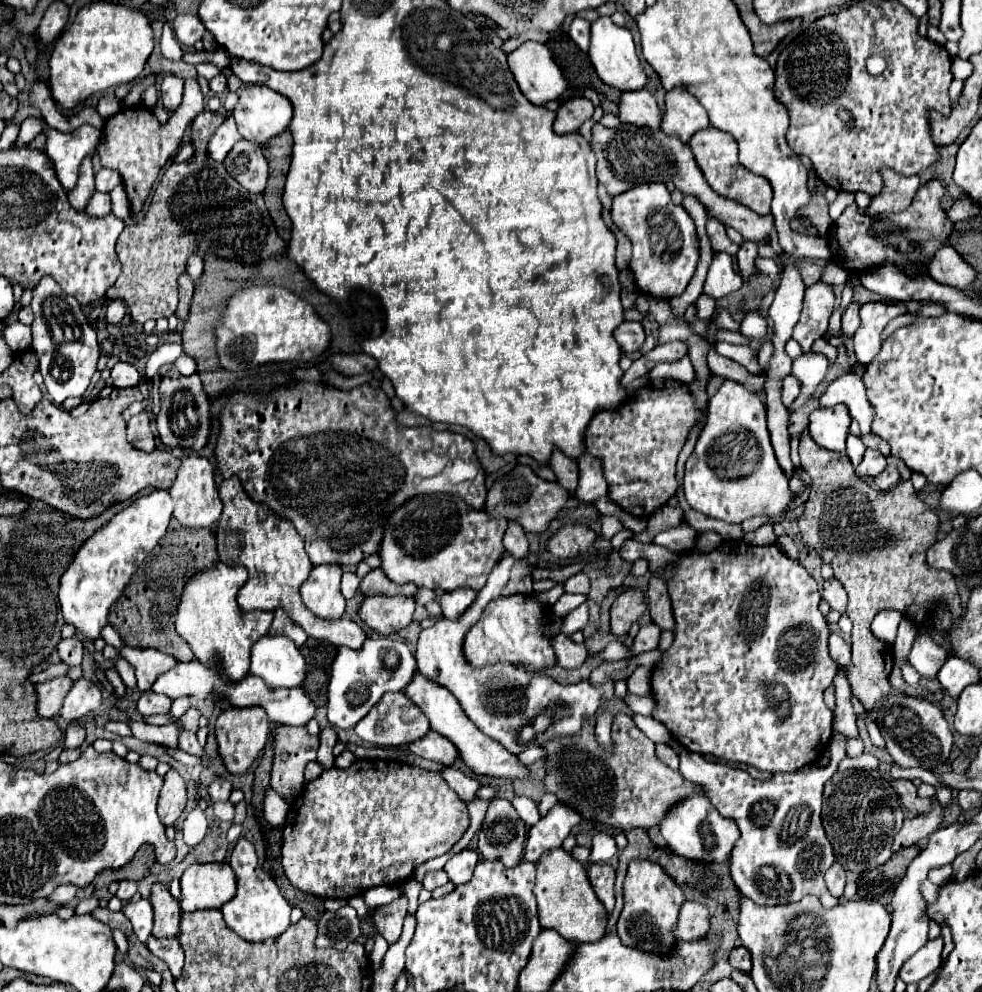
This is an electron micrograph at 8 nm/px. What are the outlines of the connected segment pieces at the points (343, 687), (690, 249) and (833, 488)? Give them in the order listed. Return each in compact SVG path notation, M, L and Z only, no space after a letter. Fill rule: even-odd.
M367 639L359 651L339 647L331 665L331 679L327 687L327 717L329 723L339 729L351 729L387 691L403 691L413 679L417 669L415 657L409 647L395 639Z
M643 183L623 195L615 195L611 217L633 243L629 269L637 289L665 301L679 297L699 265L699 237L693 219L681 205L673 205L667 187L663 183Z
M805 429L801 433L799 441L799 457L803 469L811 475L813 487L811 495L805 503L805 511L799 517L799 529L801 529L801 539L807 545L813 545L813 549L821 555L821 559L829 559L835 577L843 583L849 595L847 611L845 615L853 621L853 659L851 665L845 667L845 677L853 689L853 695L861 701L865 711L869 713L875 703L885 697L891 691L891 685L887 681L894 663L891 647L887 643L875 639L871 635L871 613L879 613L887 607L900 611L906 615L915 625L923 624L933 619L935 609L947 606L953 613L953 623L963 615L963 605L961 597L957 591L957 581L945 571L933 571L925 563L925 551L937 541L939 533L939 515L935 509L927 507L919 497L917 491L913 489L911 481L899 481L895 489L891 491L873 491L865 481L861 481L855 471L851 461L847 459L845 453L833 453L823 447L819 447L809 431Z

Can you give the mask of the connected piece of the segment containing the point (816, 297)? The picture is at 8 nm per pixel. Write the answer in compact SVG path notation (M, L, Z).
M823 281L813 283L811 287L805 289L803 311L799 323L793 329L793 339L799 341L803 351L811 349L813 341L825 335L829 317L833 313L833 303L835 303L833 289Z

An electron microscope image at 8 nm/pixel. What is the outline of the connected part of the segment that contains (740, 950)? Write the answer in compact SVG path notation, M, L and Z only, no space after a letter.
M735 947L729 955L729 963L735 969L741 969L743 973L749 973L751 971L751 953L745 947Z

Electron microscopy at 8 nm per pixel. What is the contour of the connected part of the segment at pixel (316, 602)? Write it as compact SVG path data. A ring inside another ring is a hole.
M319 565L313 567L309 579L301 587L303 603L323 619L341 619L345 613L345 597L341 595L341 567Z

